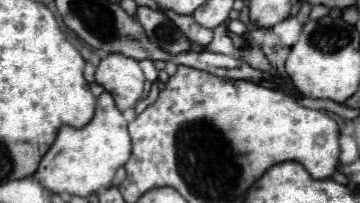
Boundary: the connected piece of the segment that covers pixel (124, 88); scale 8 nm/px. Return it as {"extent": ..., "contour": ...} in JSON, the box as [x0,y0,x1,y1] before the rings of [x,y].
{"extent":[95,54,145,110],"contour":[[[109,54],[99,62],[95,82],[113,94],[117,108],[127,110],[141,98],[145,76],[137,60],[121,54]]]}

